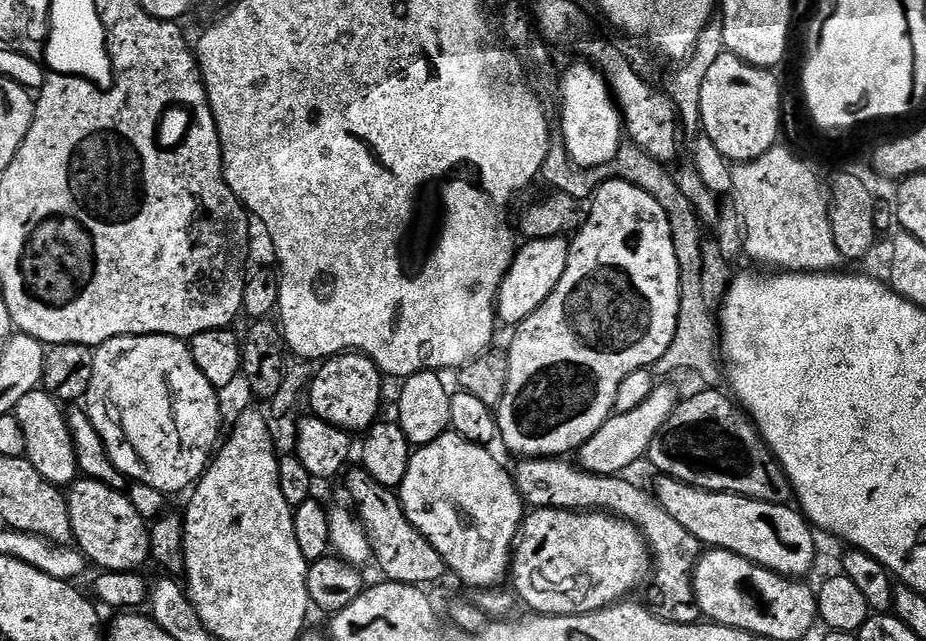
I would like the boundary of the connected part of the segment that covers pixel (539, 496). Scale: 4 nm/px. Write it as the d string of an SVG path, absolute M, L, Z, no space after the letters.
M524 458L514 468L516 488L525 505L533 509L558 508L566 512L607 512L629 520L644 535L652 555L650 584L656 587L656 601L650 610L660 620L675 624L694 624L701 619L700 608L692 585L692 571L702 555L702 546L686 526L678 526L666 510L656 501L655 495L636 484L624 480L623 475L595 476L575 463L567 464L564 458Z

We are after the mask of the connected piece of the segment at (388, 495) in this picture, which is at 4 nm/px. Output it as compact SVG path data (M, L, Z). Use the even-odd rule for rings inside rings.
M363 470L351 472L347 473L348 496L352 499L350 504L365 534L368 535L374 564L388 575L385 577L393 584L429 586L428 584L446 576L444 559L406 518L400 505L399 495L393 489L384 488L378 482L374 482L374 478L370 478Z

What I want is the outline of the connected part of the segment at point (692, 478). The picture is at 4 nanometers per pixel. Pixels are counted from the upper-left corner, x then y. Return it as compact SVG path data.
M701 391L694 393L689 400L681 399L677 403L662 430L654 434L654 442L648 447L647 463L652 463L659 475L672 476L707 492L729 492L771 504L788 504L794 496L792 484L774 453L768 449L768 443L761 438L760 431L749 420L748 413L731 395L723 396L723 391Z

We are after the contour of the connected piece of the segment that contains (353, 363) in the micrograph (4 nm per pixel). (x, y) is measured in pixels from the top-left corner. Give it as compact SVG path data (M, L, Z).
M346 352L339 356L333 356L321 363L320 368L315 369L314 375L310 380L310 387L306 392L306 400L312 403L310 408L311 415L322 418L326 422L330 422L334 426L344 429L349 434L363 433L365 430L377 423L380 412L380 380L382 381L382 373L376 367L376 363L359 352Z

